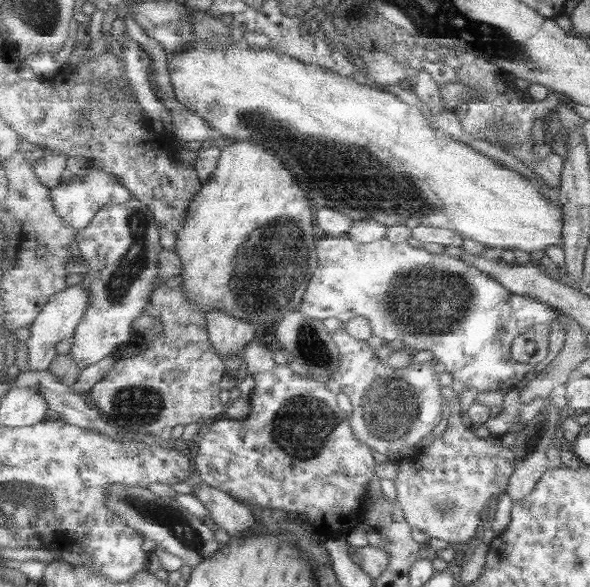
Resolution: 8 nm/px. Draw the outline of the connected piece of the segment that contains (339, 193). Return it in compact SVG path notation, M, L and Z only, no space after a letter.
M197 39L185 51L179 54L167 55L167 64L170 82L177 95L177 100L181 104L204 118L219 134L223 134L228 141L247 142L253 140L265 148L274 150L275 154L281 156L285 166L293 172L297 182L301 186L305 186L305 192L309 194L309 200L317 208L327 206L327 208L343 212L345 216L349 216L355 221L376 220L385 224L387 228L397 225L408 226L411 229L421 225L447 228L458 232L464 240L481 242L481 244L486 244L488 248L505 250L517 248L530 253L545 250L549 246L562 246L564 239L564 210L558 201L545 199L538 188L533 184L529 184L519 172L505 167L499 161L480 154L477 150L473 150L471 146L468 146L467 143L453 140L451 135L438 131L426 118L427 111L424 107L419 108L419 106L407 104L397 94L392 94L382 87L377 88L369 84L360 84L354 79L343 76L341 73L333 72L332 69L317 64L305 64L288 54L281 54L270 48L262 51L252 50L244 39L239 42Z

